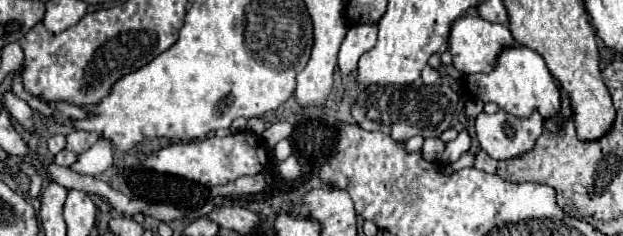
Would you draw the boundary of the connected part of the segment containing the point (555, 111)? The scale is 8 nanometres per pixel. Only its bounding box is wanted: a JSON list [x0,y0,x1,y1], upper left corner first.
[465,47,561,121]

